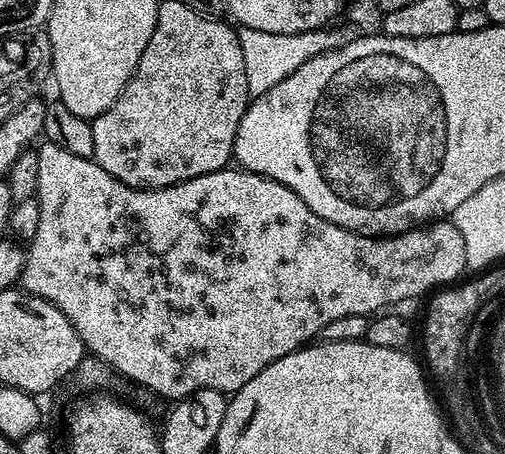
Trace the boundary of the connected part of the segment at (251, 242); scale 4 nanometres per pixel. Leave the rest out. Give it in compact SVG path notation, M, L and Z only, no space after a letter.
M40 142L37 150L39 160L35 198L39 201L39 216L37 233L33 233L25 247L22 290L57 305L57 309L61 309L61 313L69 317L73 329L77 329L83 341L84 348L92 356L98 357L108 368L111 366L113 370L120 371L125 378L140 383L145 390L152 391L163 399L171 399L170 401L184 399L186 395L201 389L224 393L241 391L245 384L251 383L253 377L261 373L261 369L274 367L278 359L286 359L300 347L310 344L322 333L325 325L329 325L329 321L354 315L374 316L384 309L394 308L391 306L402 299L415 299L426 291L431 293L436 289L446 288L460 278L458 275L462 271L468 270L465 241L451 221L432 221L424 226L403 231L399 235L386 237L358 235L349 229L341 229L341 225L325 221L325 217L317 217L317 213L313 213L313 209L309 209L309 205L305 205L305 201L301 201L301 197L297 197L293 189L281 185L276 179L252 171L224 169L186 179L172 187L144 191L126 187L121 181L117 181L117 177L105 173L105 169L101 169L101 165L97 165L94 158L77 157L66 149L61 149L61 145L56 143Z

